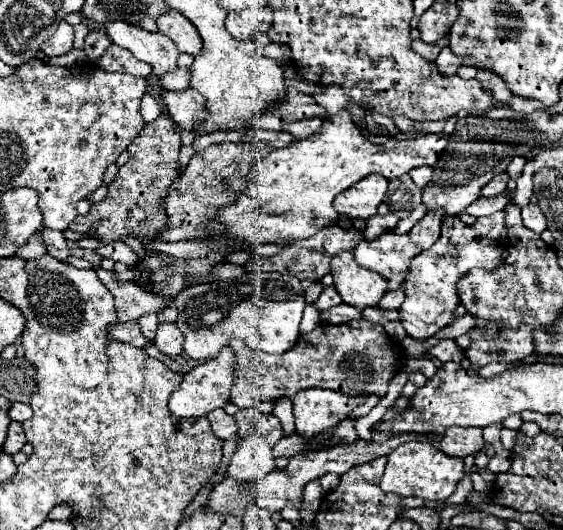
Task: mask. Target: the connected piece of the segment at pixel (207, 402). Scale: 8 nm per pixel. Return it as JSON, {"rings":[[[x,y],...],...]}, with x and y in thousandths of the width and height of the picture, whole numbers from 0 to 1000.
{"rings":[[[400,655],[382,677],[371,677],[350,689],[332,708],[325,708],[318,734],[307,738],[300,753],[300,772],[307,775],[307,783],[321,791],[336,791],[336,787],[364,787],[371,775],[400,768],[407,760],[407,738],[417,726],[414,704],[417,704],[417,670],[414,670],[414,658]]]}

